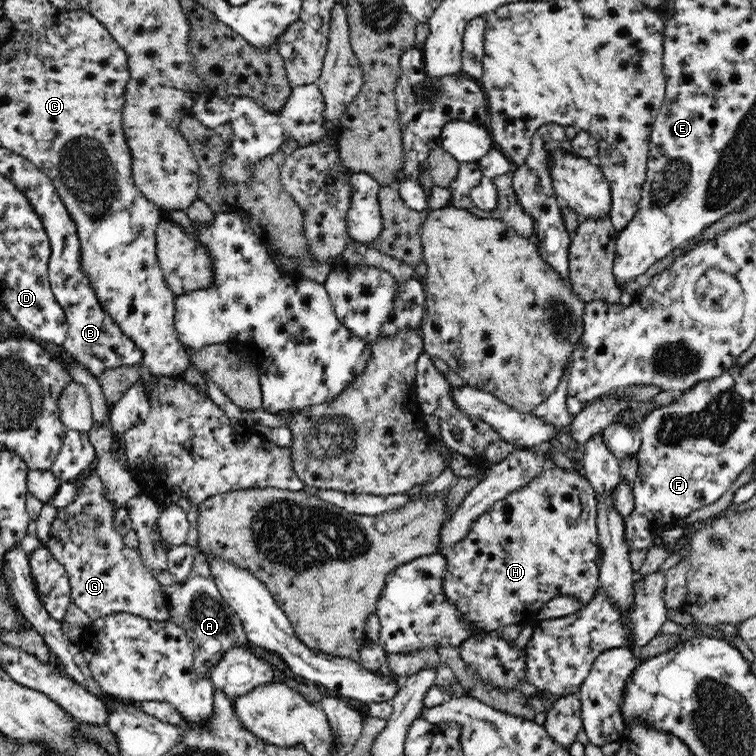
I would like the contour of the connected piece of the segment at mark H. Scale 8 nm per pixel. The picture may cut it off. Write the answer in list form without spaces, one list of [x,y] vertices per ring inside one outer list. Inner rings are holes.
[[[560,467],[545,468],[540,474],[536,474],[532,481],[524,486],[510,492],[503,500],[495,503],[494,506],[484,511],[472,524],[469,533],[458,541],[450,551],[446,552],[447,560],[446,576],[444,576],[444,596],[458,607],[458,611],[462,613],[466,623],[472,623],[476,627],[476,632],[488,632],[491,630],[500,630],[502,627],[510,625],[521,625],[526,622],[528,612],[539,612],[543,604],[548,600],[556,598],[556,596],[577,596],[582,603],[586,604],[594,598],[594,594],[598,592],[598,586],[601,586],[599,581],[599,568],[596,564],[598,559],[598,529],[596,526],[596,511],[598,510],[598,495],[589,484],[588,479],[583,474],[580,474],[580,469],[575,467],[573,470],[566,471]]]

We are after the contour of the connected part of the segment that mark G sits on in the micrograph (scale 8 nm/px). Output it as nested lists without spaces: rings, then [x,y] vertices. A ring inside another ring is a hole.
[[[94,467],[81,477],[80,484],[82,489],[78,490],[76,501],[72,502],[70,507],[59,510],[52,522],[48,539],[44,541],[44,546],[65,568],[69,576],[71,598],[74,604],[86,612],[91,621],[114,612],[134,614],[148,620],[168,621],[169,607],[162,594],[162,586],[144,566],[138,549],[126,547],[122,542],[122,534],[115,531],[113,514],[118,509],[106,501],[103,484]]]

